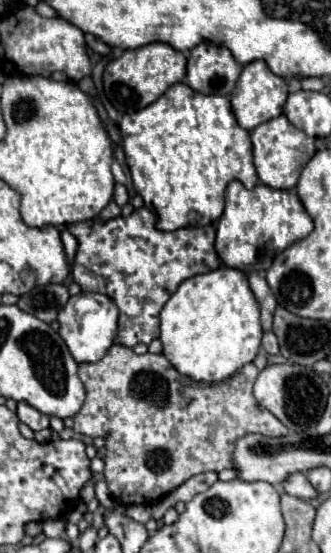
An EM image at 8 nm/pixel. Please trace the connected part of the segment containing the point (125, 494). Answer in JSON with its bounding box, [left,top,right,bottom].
[74,345,288,505]

